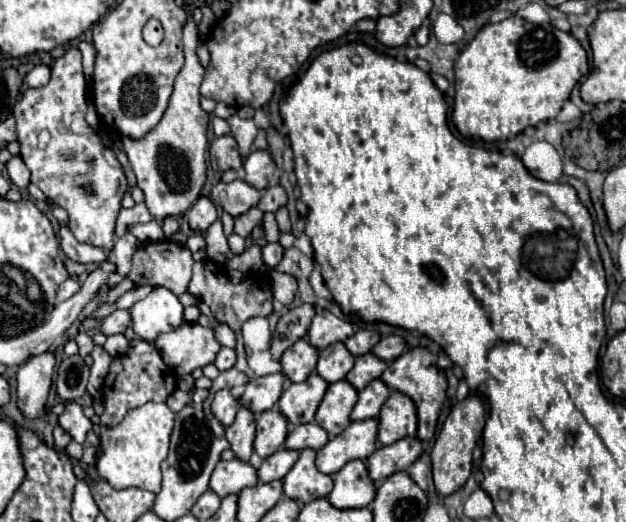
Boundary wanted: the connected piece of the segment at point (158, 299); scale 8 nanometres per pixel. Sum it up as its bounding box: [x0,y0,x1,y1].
[131,288,183,342]

